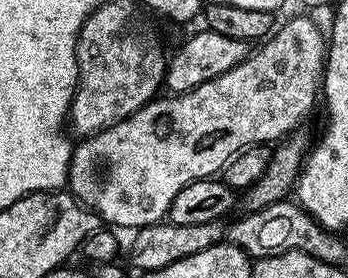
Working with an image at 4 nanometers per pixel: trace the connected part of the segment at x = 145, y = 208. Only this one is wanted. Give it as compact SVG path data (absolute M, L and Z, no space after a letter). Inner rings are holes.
M294 17L280 29L261 42L258 48L262 49L255 48L250 56L232 67L232 71L188 93L166 95L163 101L152 100L131 117L91 137L81 138L70 155L68 189L72 196L102 218L107 226L119 225L122 229L137 231L145 225L159 224L169 214L172 199L176 199L188 183L213 178L250 146L278 143L297 130L309 115L314 100L319 100L328 37L310 17Z

